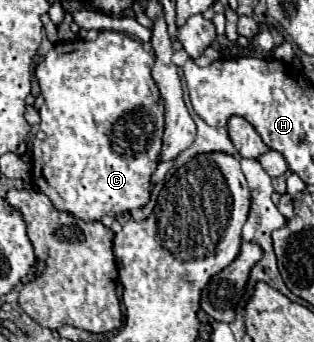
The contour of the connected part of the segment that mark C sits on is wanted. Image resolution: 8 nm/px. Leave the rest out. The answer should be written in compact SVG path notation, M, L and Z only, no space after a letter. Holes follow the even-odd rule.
M100 32L96 40L92 42L86 42L86 40L72 40L68 44L54 44L52 50L46 54L46 58L36 66L36 78L40 82L40 90L42 90L42 96L44 96L44 106L40 108L40 124L32 126L30 130L30 144L32 144L32 182L34 182L34 188L38 188L38 192L42 192L44 196L50 198L50 202L54 204L54 208L58 212L68 212L72 216L78 216L80 220L86 220L86 222L94 222L94 220L102 220L104 216L120 216L120 214L126 214L126 212L132 212L132 210L138 210L142 206L148 204L150 200L150 192L152 192L152 174L156 172L156 166L158 166L158 156L162 154L162 132L164 132L164 114L162 114L162 106L160 106L160 96L158 96L158 90L156 90L156 84L150 76L150 68L154 64L154 54L152 52L146 52L142 42L138 42L136 38L130 38L128 34L122 34L122 32ZM140 116L150 116L146 120L150 120L150 124L140 124L136 122L136 118Z

